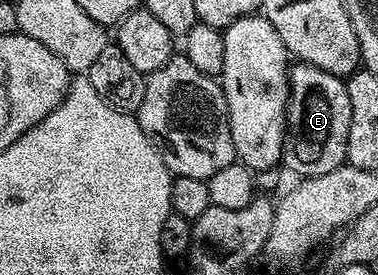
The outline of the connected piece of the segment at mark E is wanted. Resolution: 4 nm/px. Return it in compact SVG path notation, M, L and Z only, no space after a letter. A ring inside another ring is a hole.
M297 61L288 72L288 116L284 131L283 169L293 170L301 179L326 176L334 168L345 165L350 136L350 96L347 81L339 74Z

